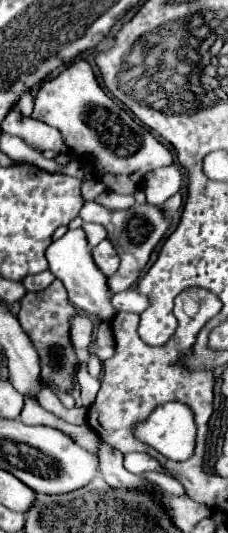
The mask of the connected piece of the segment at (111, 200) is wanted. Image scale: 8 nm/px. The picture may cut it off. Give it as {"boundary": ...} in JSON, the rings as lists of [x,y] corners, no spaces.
{"boundary":[[[102,192],[98,198],[96,198],[98,204],[102,204],[104,208],[110,208],[110,210],[126,210],[126,208],[132,208],[134,206],[134,198],[132,196],[122,196],[122,194],[116,194],[116,192]]]}

